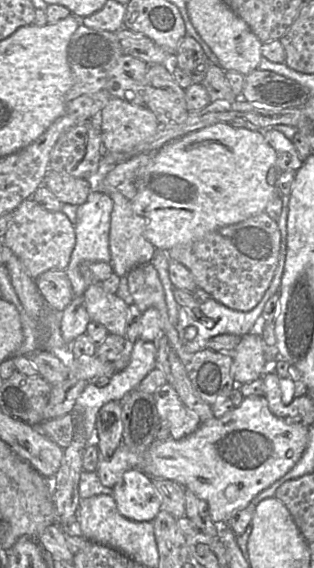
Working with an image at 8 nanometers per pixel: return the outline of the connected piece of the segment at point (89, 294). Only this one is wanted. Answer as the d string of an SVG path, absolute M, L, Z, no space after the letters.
M90 283L83 297L91 321L102 324L109 334L125 337L129 306L117 294L105 291L101 283Z

